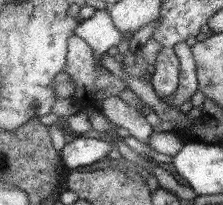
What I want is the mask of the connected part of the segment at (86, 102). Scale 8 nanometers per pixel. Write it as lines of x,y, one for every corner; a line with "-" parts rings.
73,36
67,39
66,65
62,74
67,74
73,82
73,92
69,99
80,109
98,109
104,99
112,95
118,96
121,90
125,90
125,81
113,77
103,66
95,65
95,60
91,59
90,48
79,37

